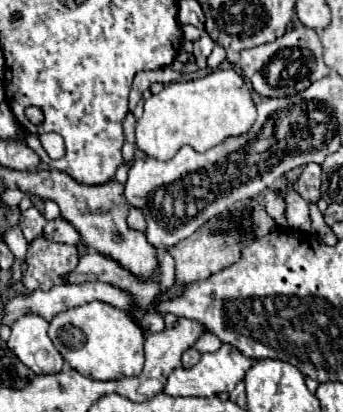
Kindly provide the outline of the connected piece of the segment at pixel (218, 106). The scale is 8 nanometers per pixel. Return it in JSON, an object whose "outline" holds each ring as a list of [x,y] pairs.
{"outline":[[[215,68],[207,76],[173,82],[145,100],[143,116],[137,120],[137,148],[157,160],[171,160],[183,146],[205,152],[227,138],[247,134],[257,118],[251,90],[233,68]]]}

